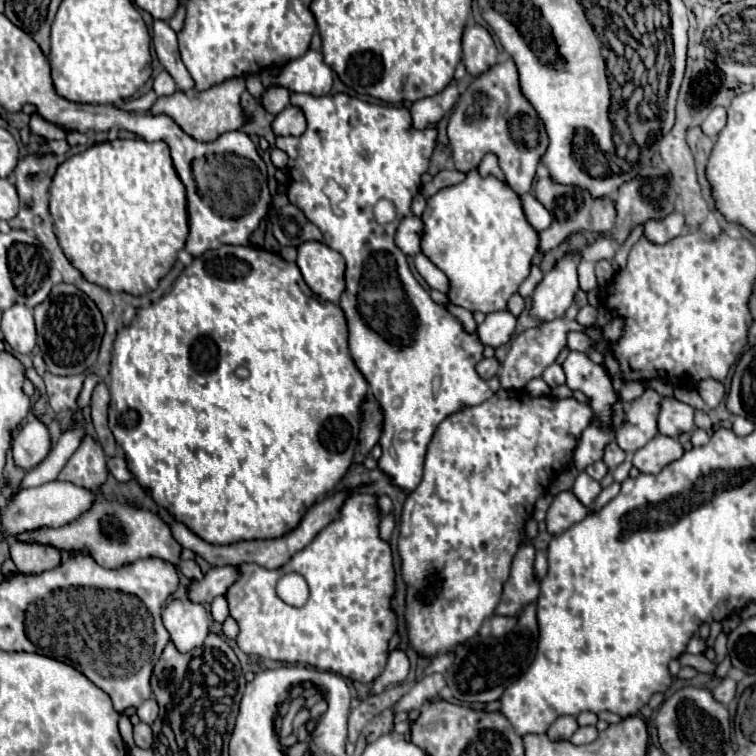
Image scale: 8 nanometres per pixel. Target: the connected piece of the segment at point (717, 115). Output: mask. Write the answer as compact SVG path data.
M714 107L712 113L706 117L706 121L702 123L702 131L706 135L714 137L714 135L720 133L720 129L724 127L724 123L726 123L726 109L724 107Z

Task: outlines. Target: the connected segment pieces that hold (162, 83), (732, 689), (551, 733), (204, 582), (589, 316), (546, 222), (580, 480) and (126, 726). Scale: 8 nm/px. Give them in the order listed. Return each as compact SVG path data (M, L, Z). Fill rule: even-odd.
M160 71L158 77L154 79L154 91L156 95L172 95L176 91L176 83L174 79L168 75L168 71Z
M732 677L722 679L720 685L718 685L716 689L712 689L712 695L714 695L720 703L728 705L728 703L734 699L734 695L736 695L736 681L734 681Z
M560 717L556 719L556 723L552 723L552 727L546 731L550 741L566 741L572 737L572 733L578 729L578 723L574 717Z
M236 565L228 567L212 567L206 577L200 581L192 581L188 597L196 603L210 603L216 595L224 595L232 583L240 579L240 571Z
M587 304L585 307L580 309L576 320L581 325L592 326L596 323L597 314L597 310L589 304Z
M522 195L520 197L522 199L522 207L524 207L524 213L526 213L526 219L528 219L528 223L540 233L540 231L544 231L544 229L548 229L550 227L550 223L552 223L552 217L550 217L550 213L548 213L548 209L534 197L534 195Z
M584 471L584 475L576 477L576 483L572 487L572 493L576 495L576 499L580 499L580 503L584 503L584 507L590 507L590 503L598 497L600 493L600 483L594 481L590 475Z
M126 715L120 717L120 735L122 735L124 743L132 749L132 747L134 747L134 739L132 739L132 723L130 723L130 719L128 719Z

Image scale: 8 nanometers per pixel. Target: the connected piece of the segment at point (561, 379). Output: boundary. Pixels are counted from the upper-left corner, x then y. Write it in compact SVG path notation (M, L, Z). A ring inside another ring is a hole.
M552 363L552 365L542 373L542 379L544 379L552 389L558 387L558 385L564 385L564 383L566 383L564 371L562 371L562 367L560 367L558 363Z

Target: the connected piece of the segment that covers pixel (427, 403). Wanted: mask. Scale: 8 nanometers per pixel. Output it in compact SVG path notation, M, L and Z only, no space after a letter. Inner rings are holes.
M292 93L290 103L304 111L308 129L300 137L276 139L276 147L286 151L290 157L288 199L290 203L298 205L314 225L320 227L324 233L324 243L338 251L346 261L346 291L342 293L340 307L348 321L350 355L370 383L372 393L380 401L384 413L384 429L380 437L382 457L378 459L378 467L392 479L392 485L400 487L408 495L422 479L426 447L438 423L464 407L480 405L500 389L498 377L486 381L476 375L476 363L484 357L484 345L480 343L478 333L468 333L446 307L440 307L430 299L430 293L422 289L422 285L412 277L406 255L394 243L398 221L410 215L410 203L420 189L420 177L428 171L428 161L436 145L436 129L414 129L410 111L406 107L368 103L346 93L322 97ZM330 179L336 179L348 191L348 197L346 191ZM378 199L388 199L396 205L396 221L380 225L374 219L374 205ZM340 202L344 215L334 215L332 211L338 211ZM396 297L398 315L390 315L388 305L394 305Z

